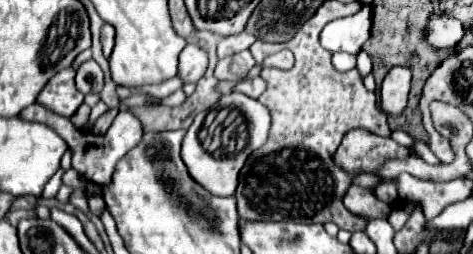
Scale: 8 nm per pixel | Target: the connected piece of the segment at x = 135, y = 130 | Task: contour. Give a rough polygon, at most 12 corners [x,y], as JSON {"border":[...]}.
{"border":[[39,102],[19,114],[57,130],[73,168],[107,188],[119,162],[143,136],[141,122],[119,110],[103,136]]}

